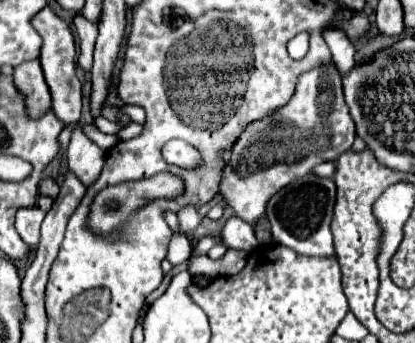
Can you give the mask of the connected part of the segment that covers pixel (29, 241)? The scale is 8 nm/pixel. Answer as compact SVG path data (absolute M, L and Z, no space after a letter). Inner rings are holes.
M24 207L16 213L16 231L26 245L38 245L40 239L40 223L46 217L46 211L40 207Z

